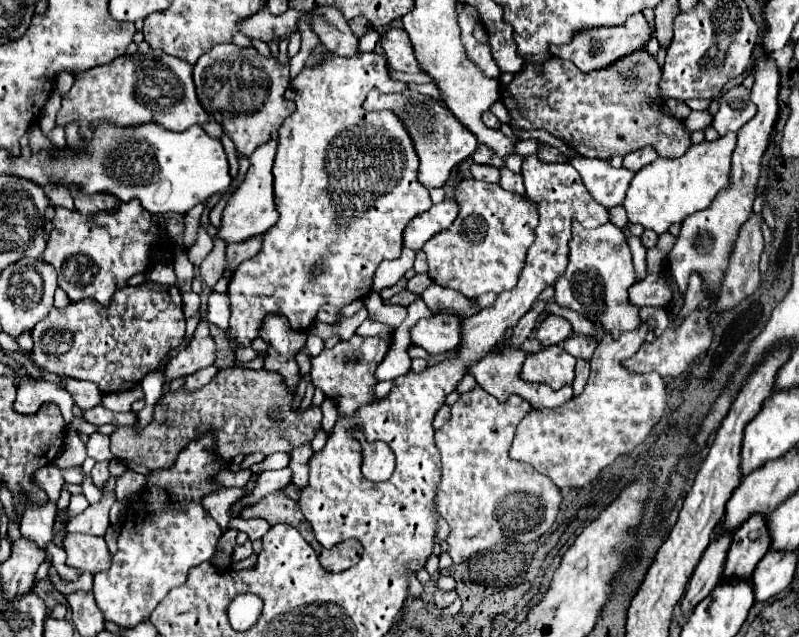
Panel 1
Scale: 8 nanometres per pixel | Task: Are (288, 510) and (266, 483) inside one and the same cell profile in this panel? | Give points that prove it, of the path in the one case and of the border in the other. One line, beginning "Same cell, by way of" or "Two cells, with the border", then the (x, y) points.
Two cells, with the border (240, 517), (244, 508), (253, 506), (260, 502), (260, 500), (265, 499), (267, 495), (280, 490)

